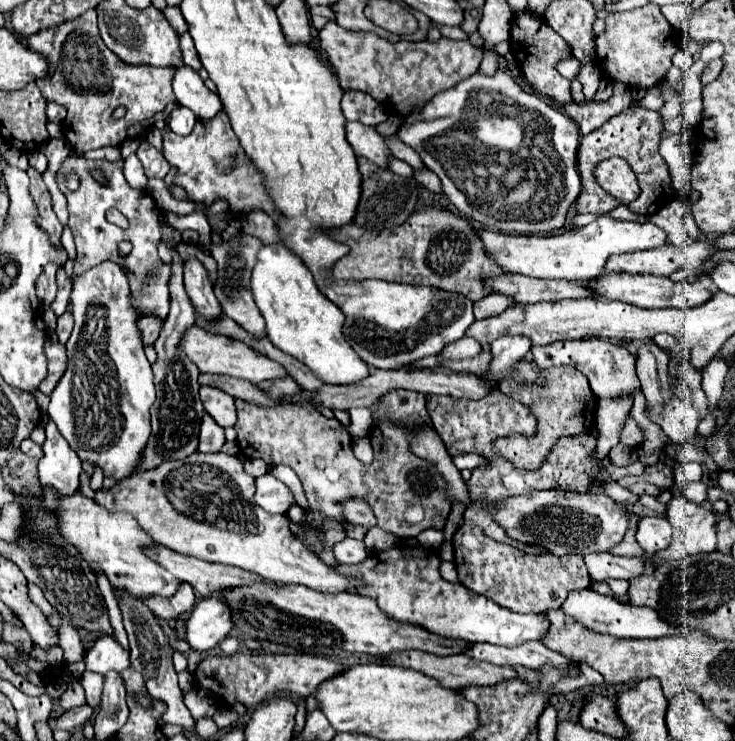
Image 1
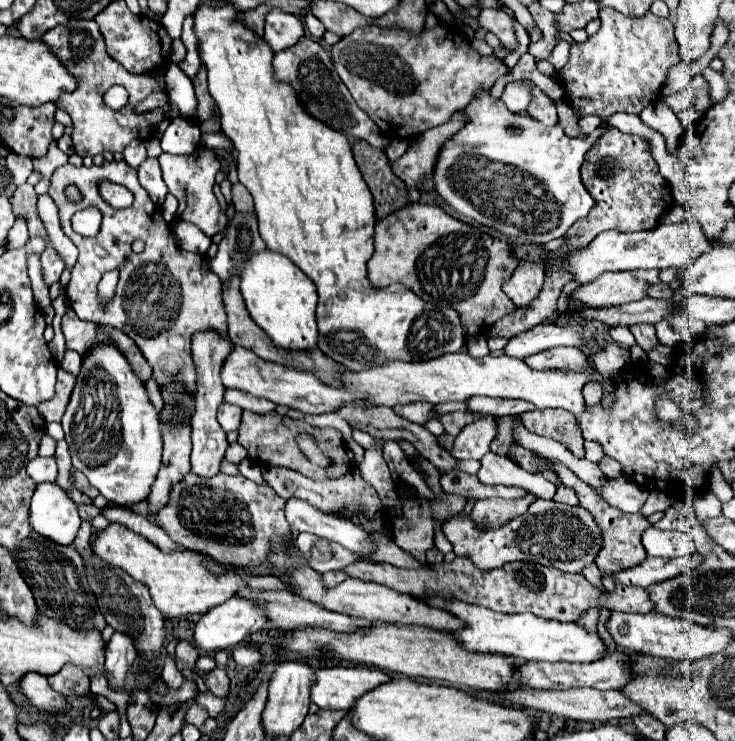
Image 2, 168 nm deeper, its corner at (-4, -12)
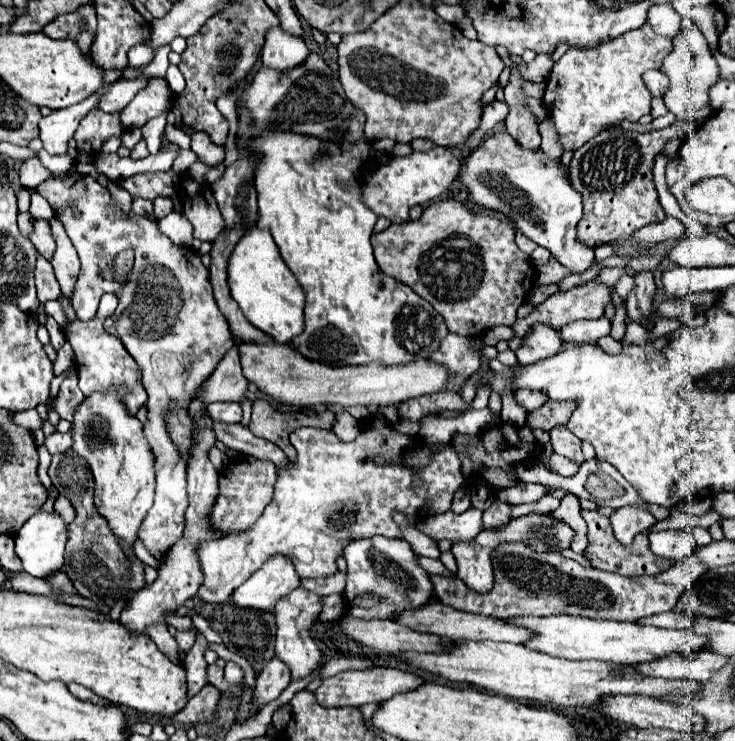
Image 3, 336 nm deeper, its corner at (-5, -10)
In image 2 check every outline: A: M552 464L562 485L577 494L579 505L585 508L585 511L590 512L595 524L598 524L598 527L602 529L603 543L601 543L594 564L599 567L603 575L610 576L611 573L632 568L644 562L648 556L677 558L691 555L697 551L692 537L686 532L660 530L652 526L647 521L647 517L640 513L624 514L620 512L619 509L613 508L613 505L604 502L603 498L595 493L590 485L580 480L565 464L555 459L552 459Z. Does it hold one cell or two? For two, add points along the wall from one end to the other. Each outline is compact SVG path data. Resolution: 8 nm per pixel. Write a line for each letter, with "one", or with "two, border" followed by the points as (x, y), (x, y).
A: two, border (651, 525), (641, 535), (642, 546), (648, 555)

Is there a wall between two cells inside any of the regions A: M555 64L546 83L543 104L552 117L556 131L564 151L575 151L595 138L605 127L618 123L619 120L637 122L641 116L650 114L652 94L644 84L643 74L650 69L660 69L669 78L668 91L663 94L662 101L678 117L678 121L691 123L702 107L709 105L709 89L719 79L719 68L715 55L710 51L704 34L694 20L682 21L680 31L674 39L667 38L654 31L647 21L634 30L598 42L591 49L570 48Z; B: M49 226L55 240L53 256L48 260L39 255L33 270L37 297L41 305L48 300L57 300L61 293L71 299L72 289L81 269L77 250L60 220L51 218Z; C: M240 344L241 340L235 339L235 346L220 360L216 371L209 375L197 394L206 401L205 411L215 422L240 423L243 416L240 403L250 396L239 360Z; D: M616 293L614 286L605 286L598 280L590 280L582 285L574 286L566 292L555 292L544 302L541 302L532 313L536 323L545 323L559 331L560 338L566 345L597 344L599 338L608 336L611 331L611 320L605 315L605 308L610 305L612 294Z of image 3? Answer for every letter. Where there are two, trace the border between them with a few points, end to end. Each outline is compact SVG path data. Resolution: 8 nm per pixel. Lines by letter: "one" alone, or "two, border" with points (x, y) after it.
A: two, border (673, 39), (672, 48), (663, 58), (660, 68)
B: two, border (50, 260), (49, 262), (61, 292)
C: two, border (207, 403), (211, 401), (235, 401), (239, 403)
D: two, border (603, 315), (597, 318), (580, 318), (565, 323), (559, 330)

